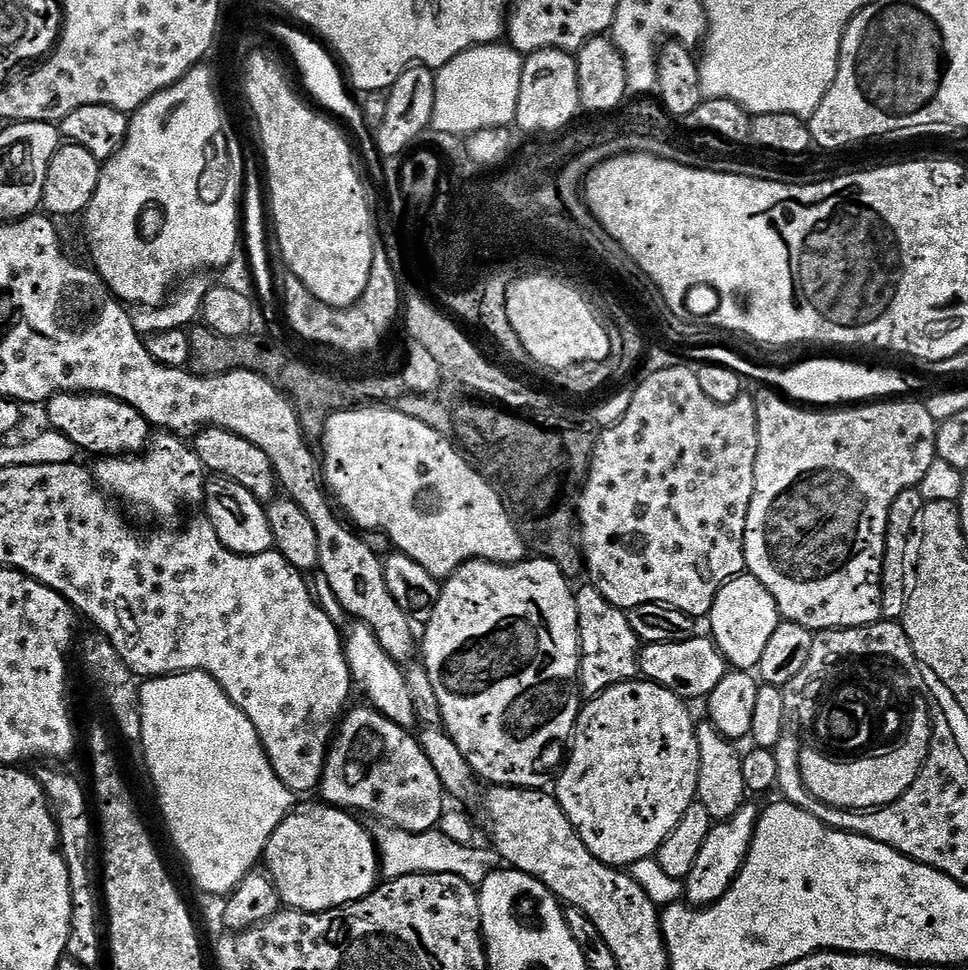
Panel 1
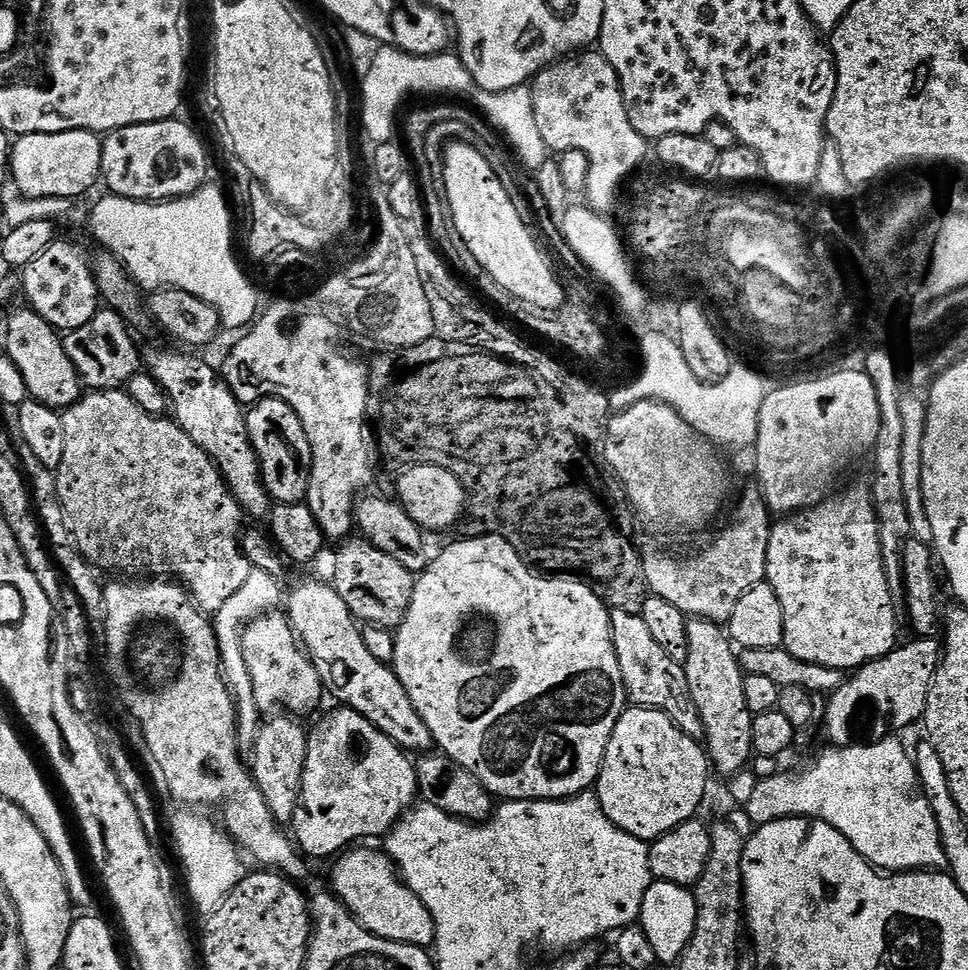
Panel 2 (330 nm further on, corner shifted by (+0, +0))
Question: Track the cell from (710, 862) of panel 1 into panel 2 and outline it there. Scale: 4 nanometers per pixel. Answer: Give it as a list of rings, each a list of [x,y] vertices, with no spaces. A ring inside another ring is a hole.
[[[912,638],[909,644],[903,644],[893,648],[890,654],[879,656],[877,660],[855,669],[827,697],[828,705],[825,708],[823,705],[822,720],[824,716],[824,728],[833,745],[840,746],[847,741],[844,739],[852,732],[856,711],[871,700],[876,703],[876,712],[880,715],[876,720],[880,728],[886,727],[888,720],[896,720],[899,716],[901,726],[908,728],[923,717],[936,671],[940,669],[942,644],[936,638]]]

